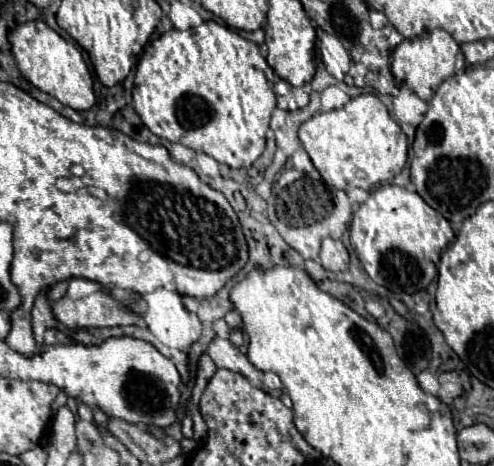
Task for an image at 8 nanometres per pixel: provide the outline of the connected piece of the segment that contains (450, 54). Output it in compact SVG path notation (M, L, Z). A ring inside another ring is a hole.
M432 30L424 36L408 38L392 52L392 74L396 80L396 86L410 88L414 94L418 94L422 100L430 100L434 90L440 86L442 80L456 74L456 64L460 60L460 46L446 30Z

